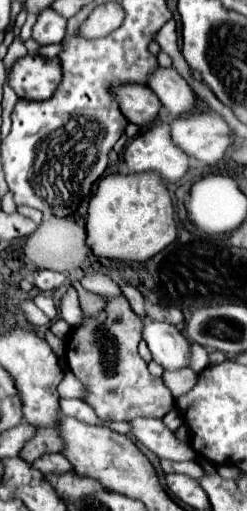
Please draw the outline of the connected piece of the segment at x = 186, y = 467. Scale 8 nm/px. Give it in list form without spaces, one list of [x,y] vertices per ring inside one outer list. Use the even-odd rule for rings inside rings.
[[[161,460],[161,468],[163,468],[163,472],[167,474],[167,472],[183,472],[183,474],[189,474],[191,478],[199,478],[201,474],[203,474],[203,468],[195,462],[195,460],[191,460],[191,462],[169,462],[169,460]]]

